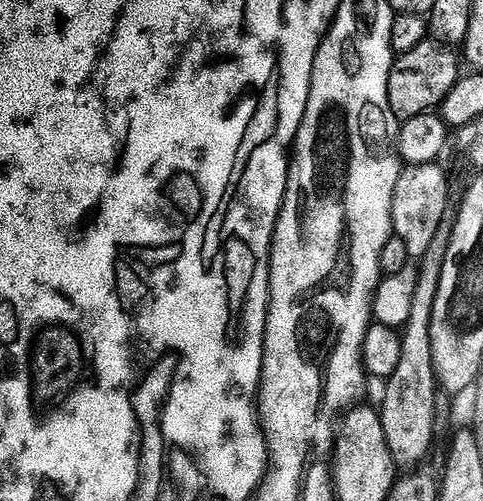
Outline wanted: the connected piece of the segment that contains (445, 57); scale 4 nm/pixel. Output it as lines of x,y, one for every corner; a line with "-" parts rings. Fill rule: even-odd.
425,41
414,51
397,56
393,60
388,83
388,101
391,116
395,120
405,121
420,117
421,114
433,112
442,107
450,91
460,80
458,61
449,53
451,52
437,42

